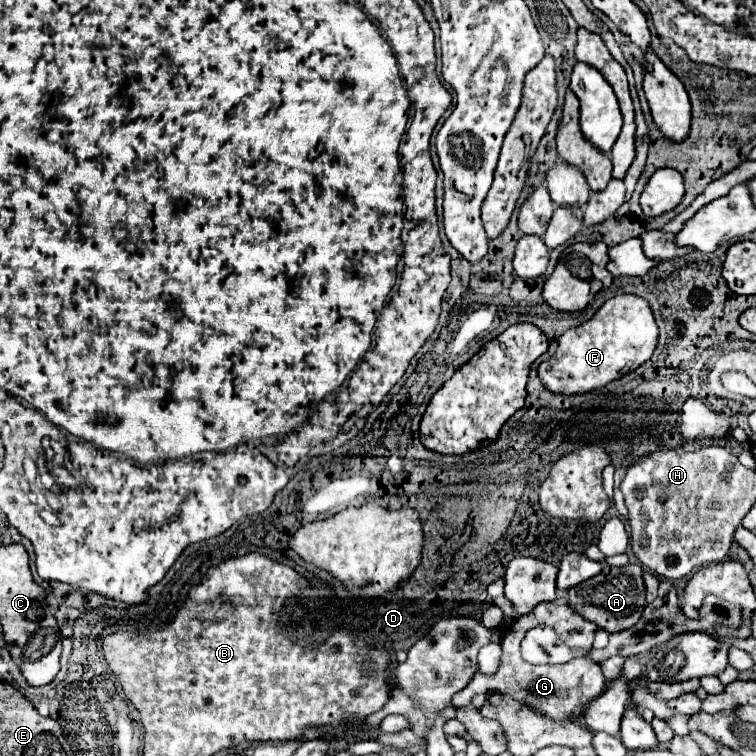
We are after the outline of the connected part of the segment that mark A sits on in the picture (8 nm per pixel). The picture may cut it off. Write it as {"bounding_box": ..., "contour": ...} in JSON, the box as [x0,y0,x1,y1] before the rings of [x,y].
{"bounding_box":[564,564,646,632],"contour":[[[628,564],[622,568],[604,566],[598,576],[588,578],[584,584],[578,584],[564,594],[576,612],[580,612],[586,620],[592,620],[598,628],[606,632],[622,632],[626,628],[632,628],[640,620],[640,614],[646,606],[642,568],[636,564]]]}

